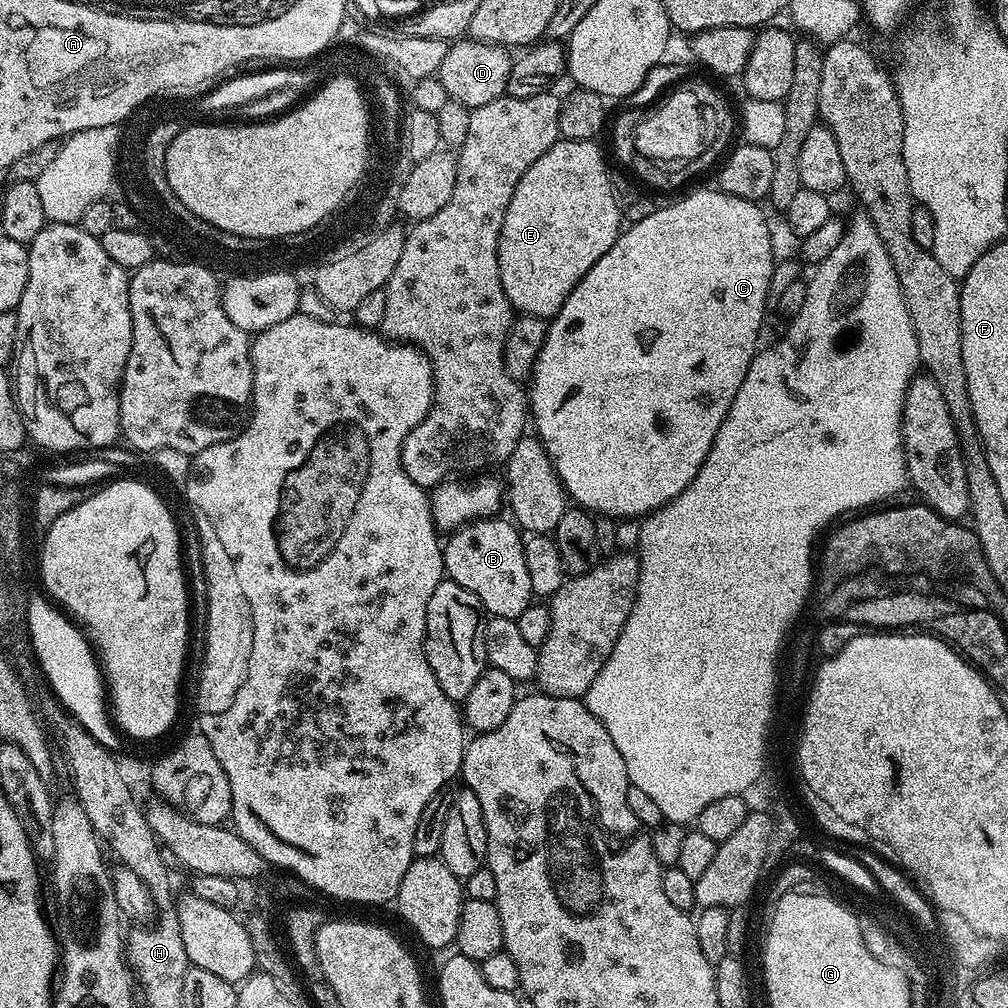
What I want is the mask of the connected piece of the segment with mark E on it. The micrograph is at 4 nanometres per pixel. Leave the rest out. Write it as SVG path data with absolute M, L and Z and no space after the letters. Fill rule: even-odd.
M595 139L556 141L518 182L510 206L506 206L506 218L498 238L498 270L502 278L502 290L517 313L525 316L551 318L570 298L574 286L614 246L622 231L620 207L612 190L612 176L604 161L604 152Z

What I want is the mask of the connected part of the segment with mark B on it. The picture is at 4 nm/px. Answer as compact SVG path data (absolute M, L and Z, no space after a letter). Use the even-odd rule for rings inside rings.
M511 519L475 520L457 529L443 545L444 570L447 579L470 590L488 616L501 616L516 621L533 603L530 573L526 571L525 537Z

